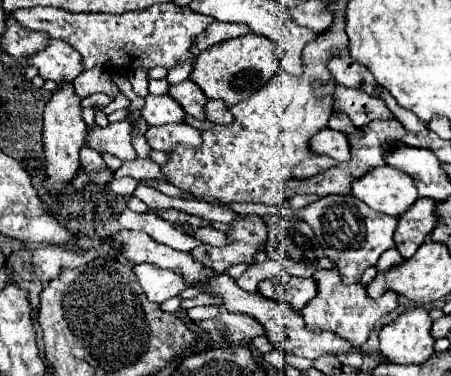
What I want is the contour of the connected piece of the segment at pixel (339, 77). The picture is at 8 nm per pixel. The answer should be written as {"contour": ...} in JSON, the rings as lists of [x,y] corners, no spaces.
{"contour":[[[342,48],[338,52],[338,56],[328,60],[328,70],[330,70],[336,84],[346,86],[346,88],[360,88],[366,94],[380,98],[376,78],[372,76],[372,72],[366,66],[362,66],[358,60],[354,60],[350,56],[348,48]]]}

